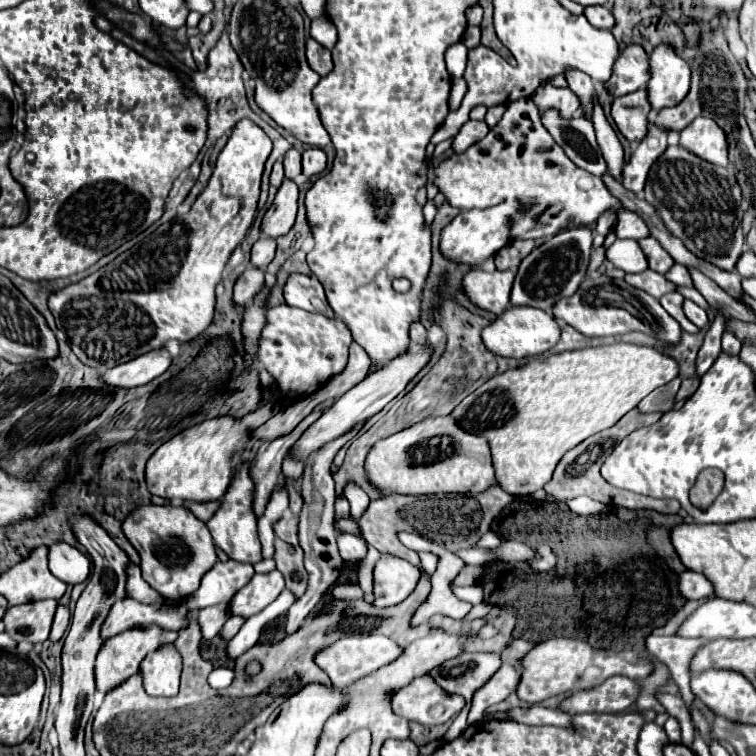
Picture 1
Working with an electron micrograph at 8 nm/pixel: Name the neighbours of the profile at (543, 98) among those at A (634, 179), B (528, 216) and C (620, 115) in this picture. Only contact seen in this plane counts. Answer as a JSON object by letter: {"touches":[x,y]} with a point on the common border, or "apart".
{"A":"apart","B":{"touches":[535,105]},"C":"apart"}

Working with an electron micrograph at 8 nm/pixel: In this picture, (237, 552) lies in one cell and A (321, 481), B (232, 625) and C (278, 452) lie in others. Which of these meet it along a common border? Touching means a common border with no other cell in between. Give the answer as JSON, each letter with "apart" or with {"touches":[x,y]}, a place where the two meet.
{"A":"apart","B":"apart","C":{"touches":[252,494]}}

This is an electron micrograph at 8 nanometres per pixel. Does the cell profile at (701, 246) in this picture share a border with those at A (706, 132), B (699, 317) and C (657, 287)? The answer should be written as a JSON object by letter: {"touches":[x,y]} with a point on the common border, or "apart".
{"A":{"touches":[700,157]},"B":"apart","C":"apart"}

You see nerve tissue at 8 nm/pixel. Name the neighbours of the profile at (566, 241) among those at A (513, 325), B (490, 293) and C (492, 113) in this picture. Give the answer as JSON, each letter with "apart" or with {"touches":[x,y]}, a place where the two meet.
{"A":{"touches":[531,305]},"B":{"touches":[511,289]},"C":"apart"}

